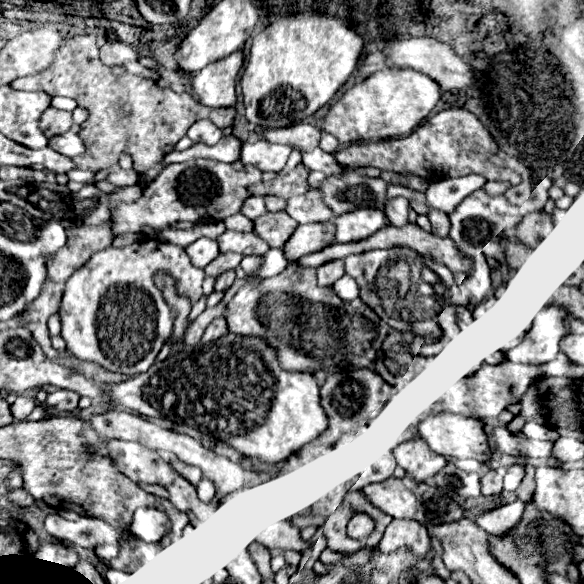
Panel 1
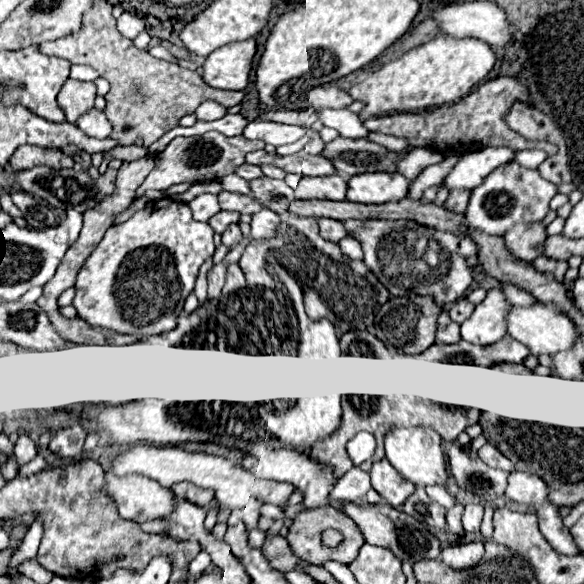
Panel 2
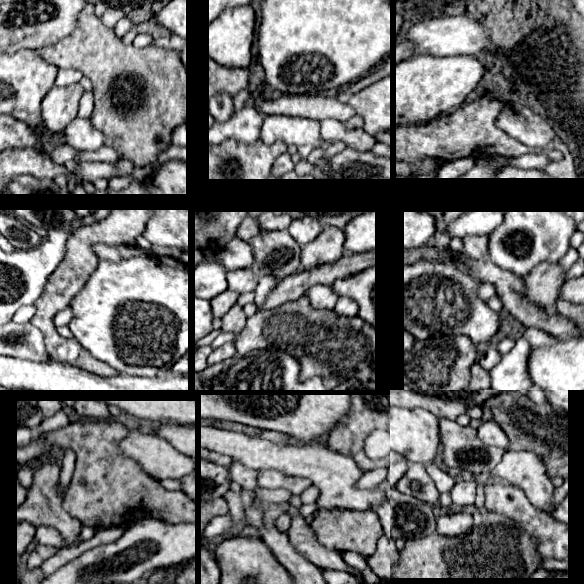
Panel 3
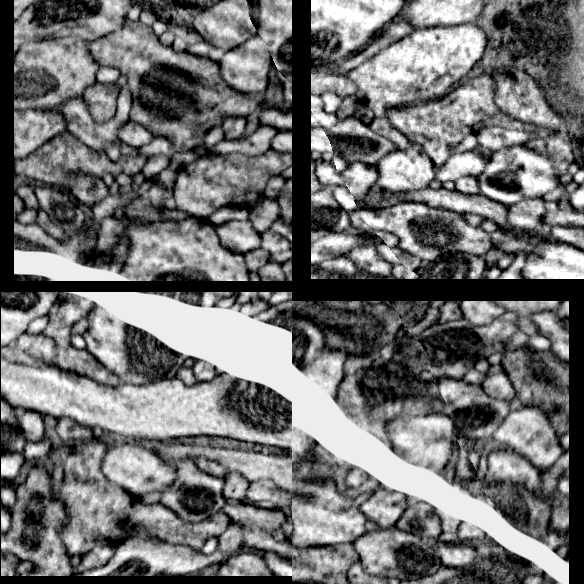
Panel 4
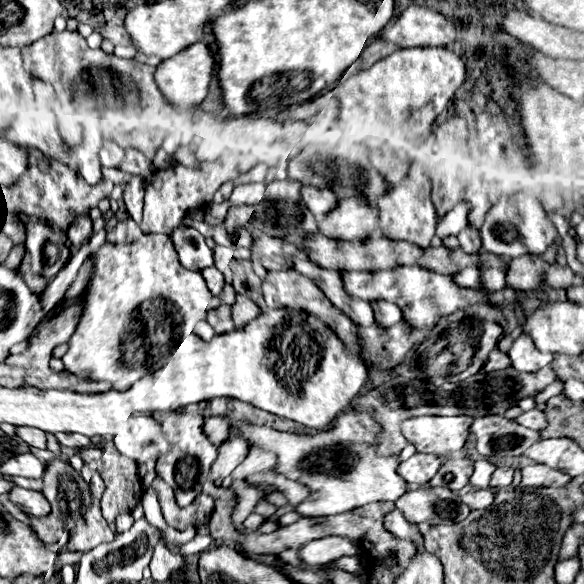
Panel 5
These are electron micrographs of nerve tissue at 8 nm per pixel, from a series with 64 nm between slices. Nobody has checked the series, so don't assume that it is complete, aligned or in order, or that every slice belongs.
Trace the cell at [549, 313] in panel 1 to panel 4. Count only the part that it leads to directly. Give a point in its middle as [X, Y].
[477, 308]

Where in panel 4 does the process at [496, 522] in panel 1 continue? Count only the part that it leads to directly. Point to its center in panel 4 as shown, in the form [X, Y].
[453, 556]

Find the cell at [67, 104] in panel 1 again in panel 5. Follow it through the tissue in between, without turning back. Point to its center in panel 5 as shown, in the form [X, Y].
[43, 93]

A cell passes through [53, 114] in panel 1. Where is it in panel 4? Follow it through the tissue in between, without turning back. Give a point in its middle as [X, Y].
[102, 100]

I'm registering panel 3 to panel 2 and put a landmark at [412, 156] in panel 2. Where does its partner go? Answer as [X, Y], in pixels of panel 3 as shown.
[420, 161]

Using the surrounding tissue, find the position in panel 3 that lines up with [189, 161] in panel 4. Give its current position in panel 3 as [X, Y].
[153, 172]

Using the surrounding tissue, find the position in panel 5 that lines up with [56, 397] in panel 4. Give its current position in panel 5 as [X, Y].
[49, 415]

